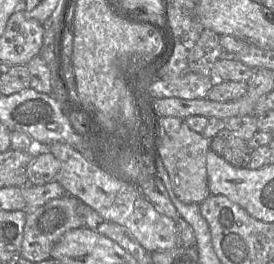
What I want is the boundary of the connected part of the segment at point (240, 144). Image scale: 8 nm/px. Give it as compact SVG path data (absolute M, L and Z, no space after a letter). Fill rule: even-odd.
M227 128L210 139L210 149L236 168L247 168L250 162L251 147L248 141Z

